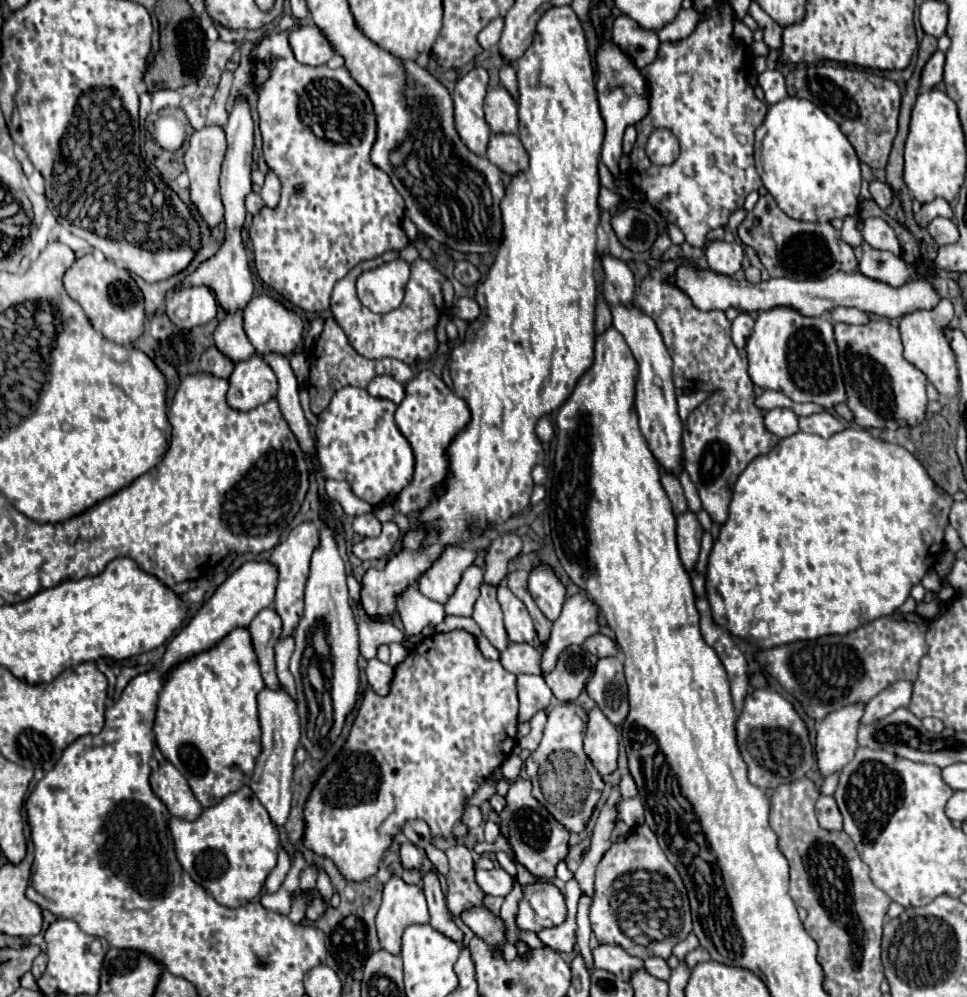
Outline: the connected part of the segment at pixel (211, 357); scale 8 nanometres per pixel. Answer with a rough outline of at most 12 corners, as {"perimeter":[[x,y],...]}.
{"perimeter":[[210,346],[200,366],[220,378],[228,378],[234,362],[216,346]]}

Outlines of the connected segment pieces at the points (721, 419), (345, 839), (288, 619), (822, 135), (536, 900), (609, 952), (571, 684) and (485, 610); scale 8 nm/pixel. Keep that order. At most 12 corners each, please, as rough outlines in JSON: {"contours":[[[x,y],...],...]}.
{"contours":[[[660,262],[634,304],[674,384],[712,392],[682,448],[702,508],[728,518],[738,474],[778,436],[754,404],[722,310],[702,312]],[[468,630],[366,690],[304,844],[376,874],[402,824],[464,836],[516,676]],[[302,522],[272,550],[282,636],[302,618],[320,526]],[[794,96],[756,129],[757,172],[790,218],[858,214],[860,160]],[[548,882],[524,888],[516,924],[540,932],[560,926],[566,904]],[[598,944],[592,950],[594,968],[628,980],[644,966],[620,946]],[[568,646],[546,676],[554,696],[574,702],[592,674],[582,646]],[[482,582],[472,618],[498,648],[508,646],[496,586]]]}

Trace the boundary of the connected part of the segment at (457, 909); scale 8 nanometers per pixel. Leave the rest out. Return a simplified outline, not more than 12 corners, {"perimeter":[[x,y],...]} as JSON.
{"perimeter":[[464,844],[446,850],[446,908],[452,920],[484,906],[476,862]]}

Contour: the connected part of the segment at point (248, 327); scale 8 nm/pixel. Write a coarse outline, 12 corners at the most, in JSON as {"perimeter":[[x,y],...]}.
{"perimeter":[[258,294],[244,308],[256,354],[290,356],[302,318]]}

